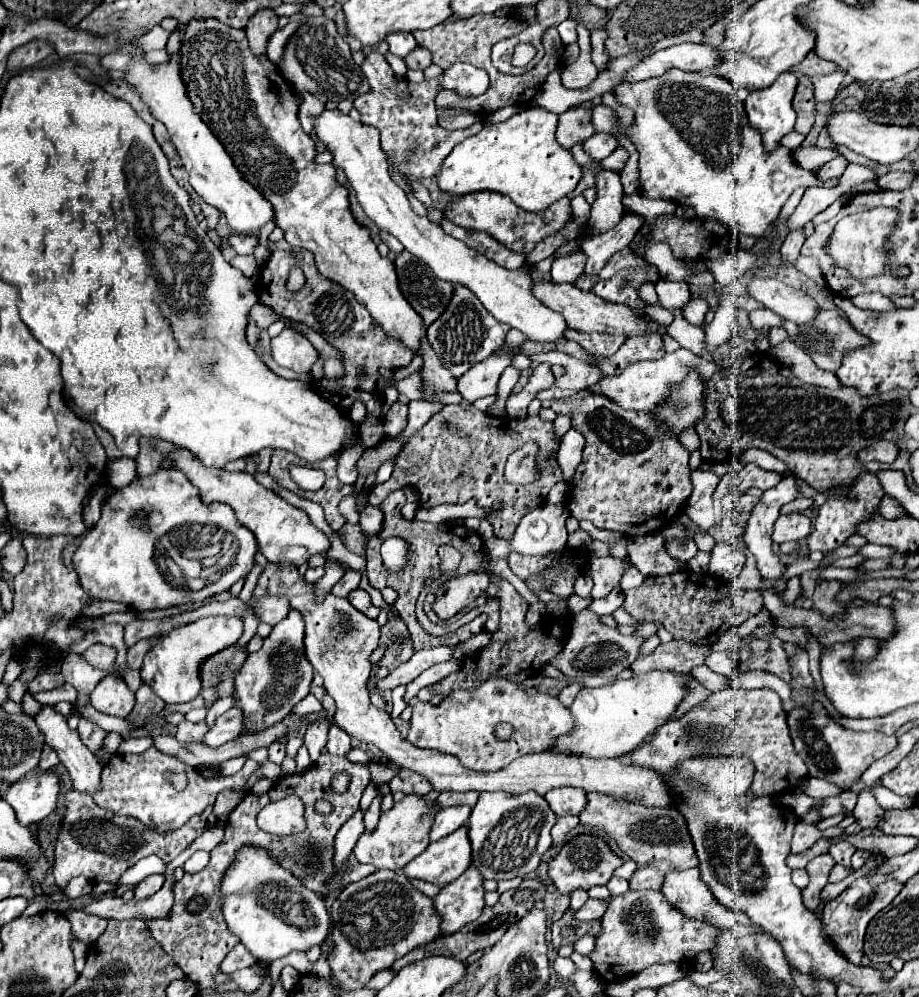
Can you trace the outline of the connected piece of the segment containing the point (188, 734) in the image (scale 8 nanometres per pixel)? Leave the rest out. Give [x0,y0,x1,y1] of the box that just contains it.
[176,721,208,743]

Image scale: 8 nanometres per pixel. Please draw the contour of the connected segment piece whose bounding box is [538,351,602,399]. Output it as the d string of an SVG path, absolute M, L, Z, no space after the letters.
M549 351L547 353L538 353L539 360L547 360L550 363L556 363L566 368L566 374L554 383L554 393L538 393L538 399L564 399L570 397L572 393L578 393L582 389L588 389L594 385L600 377L602 371L594 365L588 365L586 361L580 361L561 351Z

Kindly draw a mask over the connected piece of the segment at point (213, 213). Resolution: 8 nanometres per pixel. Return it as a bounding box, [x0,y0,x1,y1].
[192,193,220,229]

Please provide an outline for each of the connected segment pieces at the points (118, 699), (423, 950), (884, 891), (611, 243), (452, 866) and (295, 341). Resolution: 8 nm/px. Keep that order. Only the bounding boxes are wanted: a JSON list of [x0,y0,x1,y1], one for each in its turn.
[[90,675,134,717],[392,889,534,973],[820,877,902,965],[580,213,644,275],[404,827,470,887],[270,329,316,373]]

